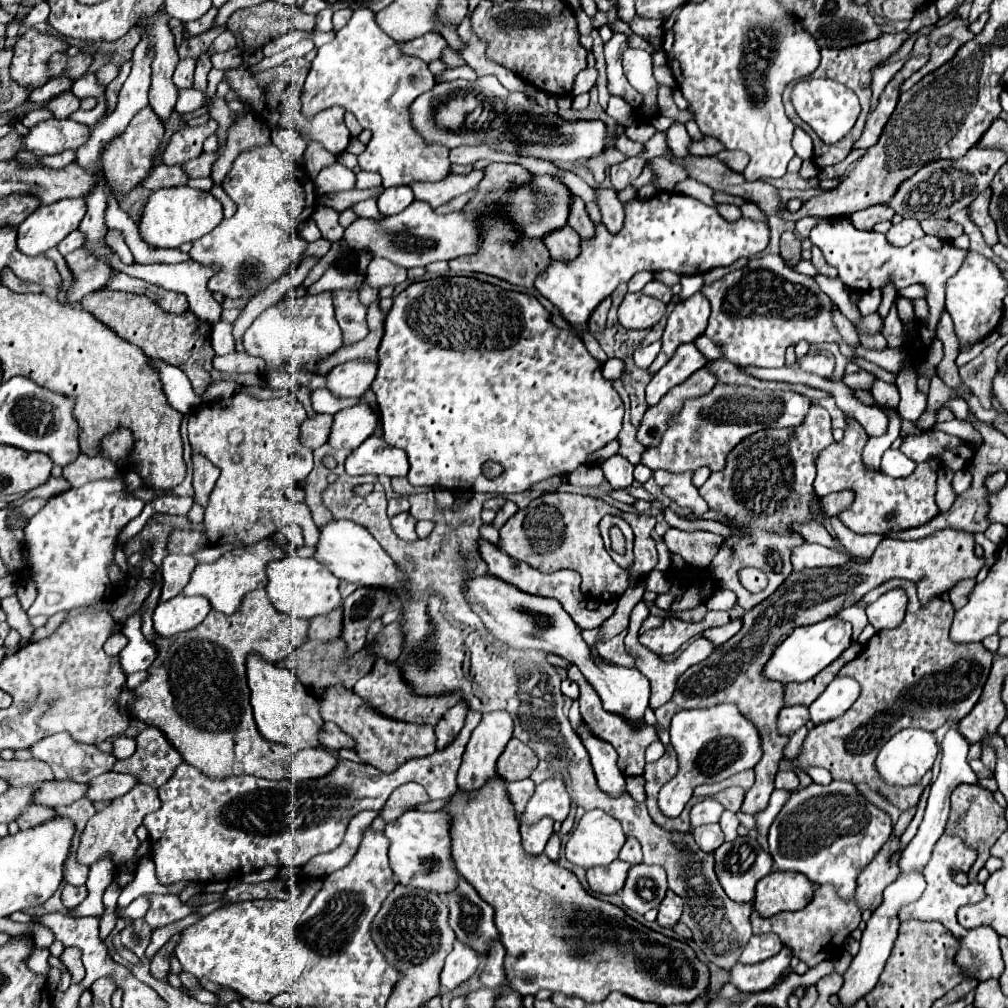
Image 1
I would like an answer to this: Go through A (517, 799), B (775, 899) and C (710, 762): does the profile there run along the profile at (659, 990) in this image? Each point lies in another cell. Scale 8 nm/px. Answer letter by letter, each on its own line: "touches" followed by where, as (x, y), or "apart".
A: touches (510, 803)
B: apart
C: apart

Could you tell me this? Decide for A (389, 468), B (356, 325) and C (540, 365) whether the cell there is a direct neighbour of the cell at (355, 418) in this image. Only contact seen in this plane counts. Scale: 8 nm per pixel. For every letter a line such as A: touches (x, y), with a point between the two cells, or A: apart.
A: touches (361, 442)
B: apart
C: touches (378, 414)

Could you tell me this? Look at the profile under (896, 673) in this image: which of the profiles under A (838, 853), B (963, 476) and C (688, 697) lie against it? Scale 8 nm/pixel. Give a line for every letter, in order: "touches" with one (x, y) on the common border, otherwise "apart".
A: touches (846, 780)
B: apart
C: touches (906, 580)

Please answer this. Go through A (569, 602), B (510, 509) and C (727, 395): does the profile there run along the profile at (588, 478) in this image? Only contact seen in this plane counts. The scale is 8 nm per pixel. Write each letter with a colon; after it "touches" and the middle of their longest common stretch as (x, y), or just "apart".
A: apart
B: apart
C: apart

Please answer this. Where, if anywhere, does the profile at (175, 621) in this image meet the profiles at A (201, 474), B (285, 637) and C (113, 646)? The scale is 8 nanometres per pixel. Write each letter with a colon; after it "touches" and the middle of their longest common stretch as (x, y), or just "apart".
A: apart
B: touches (201, 622)
C: apart

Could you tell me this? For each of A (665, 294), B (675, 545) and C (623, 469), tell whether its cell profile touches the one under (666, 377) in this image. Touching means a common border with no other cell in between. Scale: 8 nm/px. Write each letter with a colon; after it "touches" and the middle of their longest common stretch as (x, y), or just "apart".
A: apart
B: apart
C: apart

